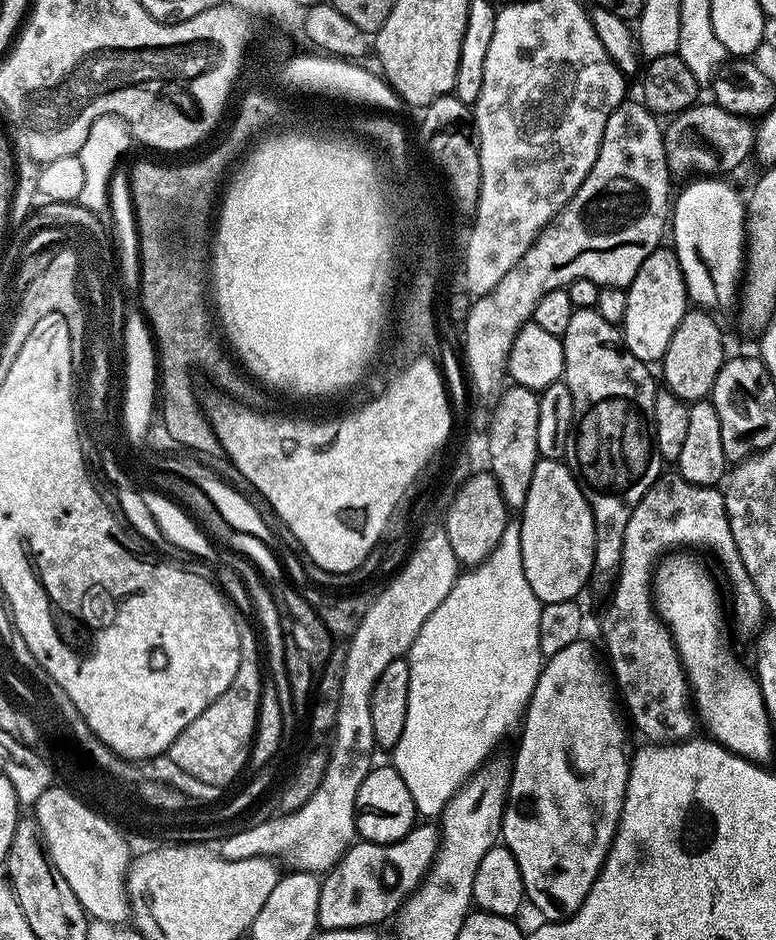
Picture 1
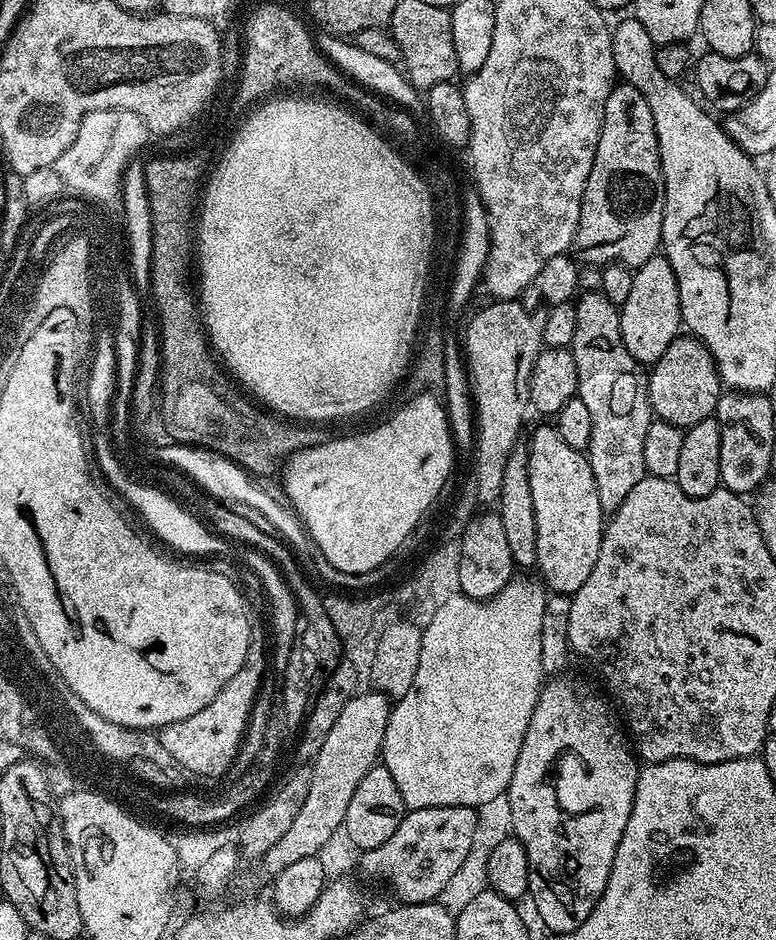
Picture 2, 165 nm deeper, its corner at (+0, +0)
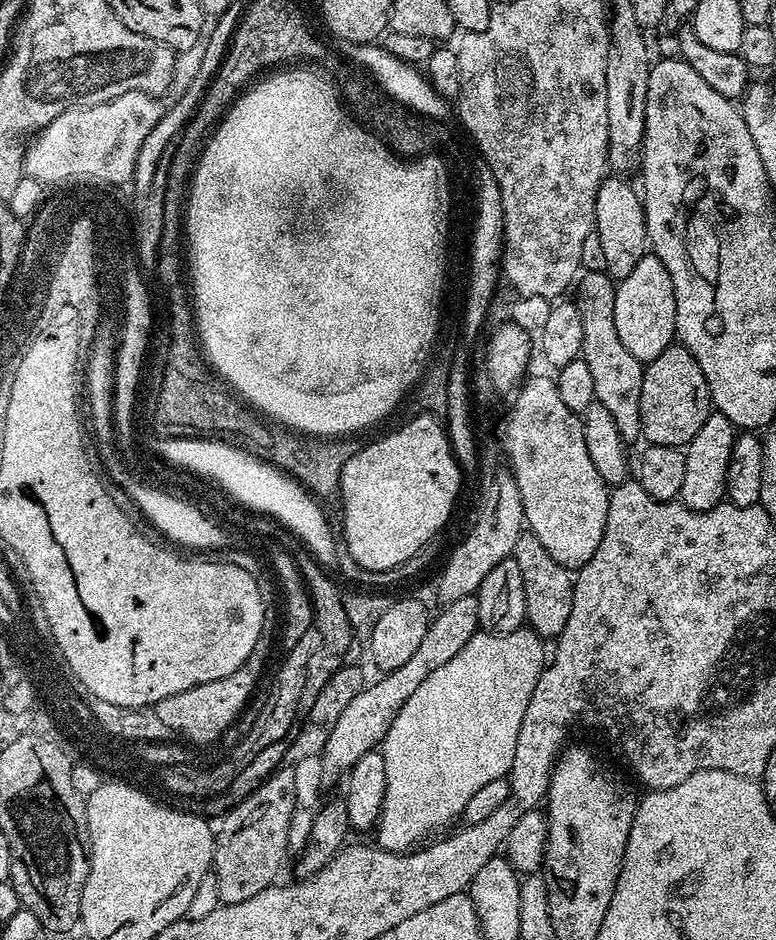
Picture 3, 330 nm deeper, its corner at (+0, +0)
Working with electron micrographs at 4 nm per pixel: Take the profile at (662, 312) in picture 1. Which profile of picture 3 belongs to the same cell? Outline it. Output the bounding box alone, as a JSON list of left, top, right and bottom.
[614,254,676,362]

